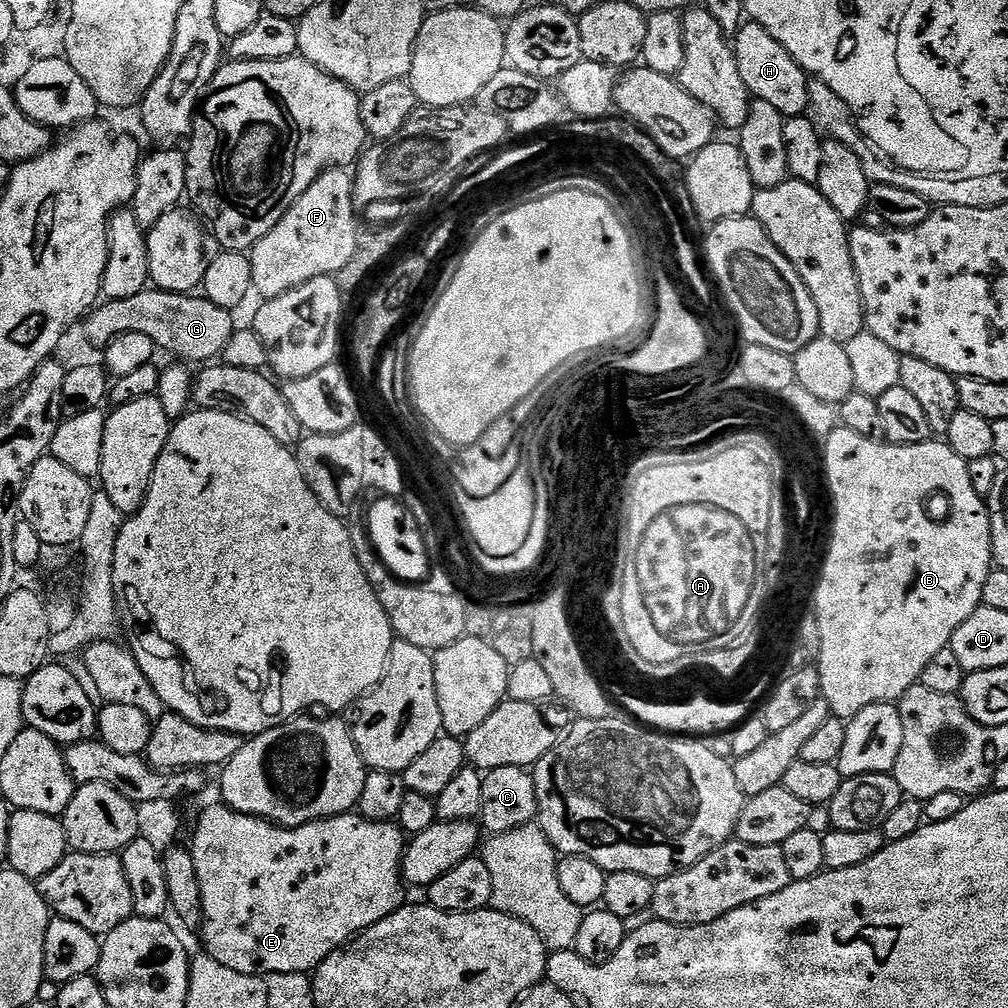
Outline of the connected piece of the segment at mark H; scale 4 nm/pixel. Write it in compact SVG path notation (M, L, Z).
M748 22L734 36L734 51L738 62L738 74L742 74L742 82L746 82L748 91L762 102L770 102L785 116L803 116L809 111L807 72L794 62L794 58L771 36L761 24Z

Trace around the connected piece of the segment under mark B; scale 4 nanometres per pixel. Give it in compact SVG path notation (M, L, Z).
M837 426L829 435L828 468L835 488L836 504L839 509L839 520L831 522L830 532L835 537L832 552L828 557L824 581L820 584L819 597L814 601L814 613L818 622L821 638L821 654L818 661L820 673L820 696L828 703L829 713L835 719L849 721L854 719L866 706L875 704L891 704L899 701L906 690L920 682L922 670L938 650L949 647L954 630L974 614L974 610L982 604L982 586L986 586L986 578L994 570L992 559L992 535L990 534L990 518L985 497L979 496L970 486L968 461L954 454L947 442L929 442L926 444L889 444L884 440L862 438L862 434L854 434L854 430Z

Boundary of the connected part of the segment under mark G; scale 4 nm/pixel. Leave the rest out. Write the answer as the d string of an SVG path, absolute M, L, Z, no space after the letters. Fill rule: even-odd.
M147 288L133 298L110 300L85 317L84 328L94 347L105 349L110 341L126 333L146 334L157 349L168 351L184 360L202 364L219 357L236 331L233 313L194 294Z

